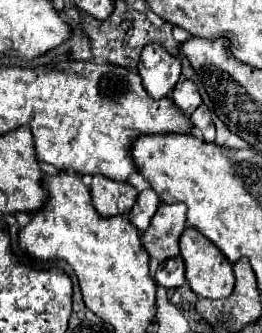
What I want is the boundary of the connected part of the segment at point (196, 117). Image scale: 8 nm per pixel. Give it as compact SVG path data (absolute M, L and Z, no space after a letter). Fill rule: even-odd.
M200 105L188 119L198 137L202 137L204 141L214 141L214 123L206 105Z

